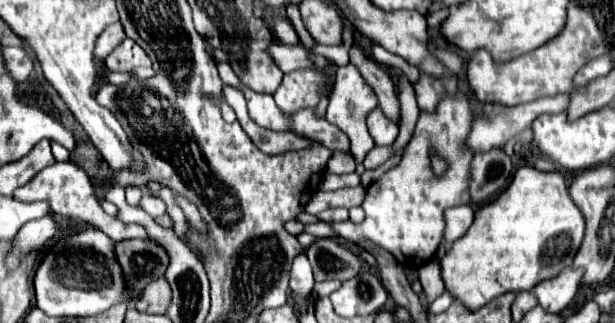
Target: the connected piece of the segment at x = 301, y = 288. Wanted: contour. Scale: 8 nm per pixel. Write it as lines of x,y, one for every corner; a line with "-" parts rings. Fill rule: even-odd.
305,252
297,254
293,260
293,268
291,268
291,290
297,292
299,296
307,296
313,290
313,272
311,272
311,264
305,256

